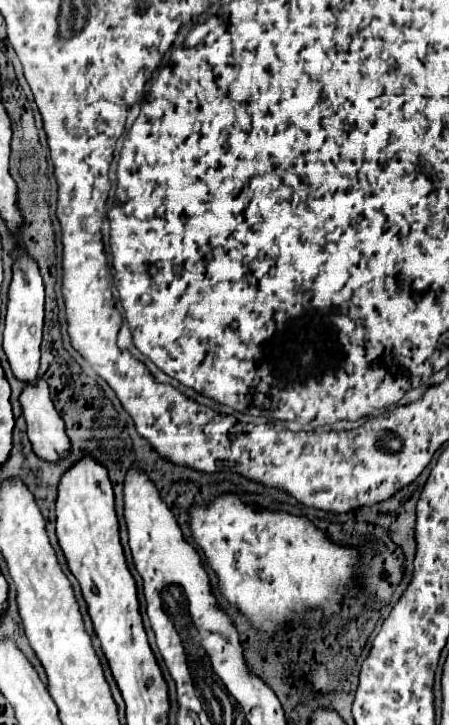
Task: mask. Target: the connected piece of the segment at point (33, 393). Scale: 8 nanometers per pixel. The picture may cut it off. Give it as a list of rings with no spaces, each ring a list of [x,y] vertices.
[[[40,377],[36,385],[24,387],[20,393],[22,415],[28,423],[28,439],[34,453],[46,461],[58,461],[68,453],[68,435],[64,431],[64,421],[56,413],[48,383]]]

